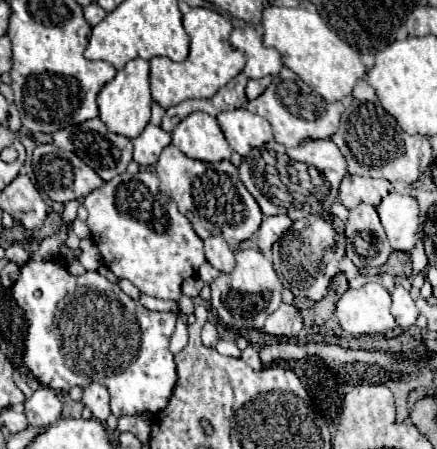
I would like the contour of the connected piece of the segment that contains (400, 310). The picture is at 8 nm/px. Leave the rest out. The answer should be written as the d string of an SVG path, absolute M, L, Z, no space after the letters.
M400 283L396 285L396 289L392 293L392 315L396 317L396 323L402 329L410 329L420 315L416 303L410 297L410 293Z

